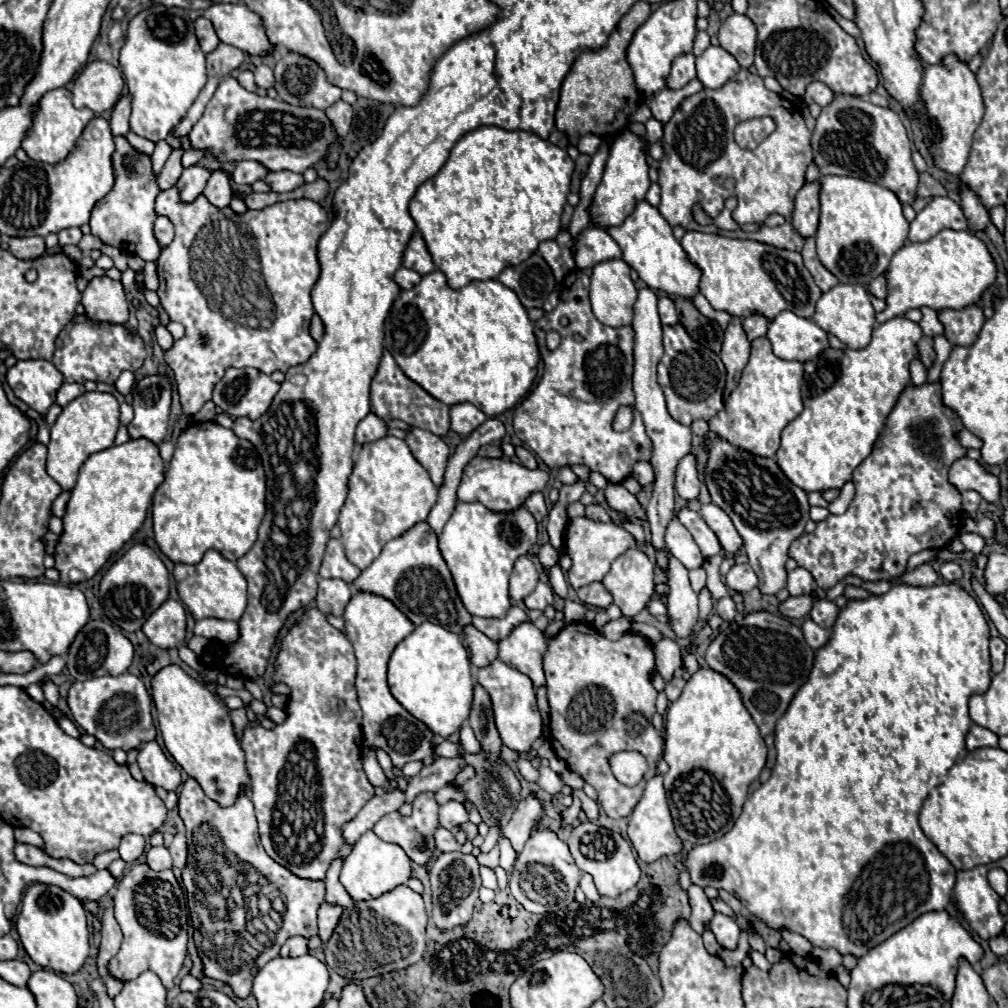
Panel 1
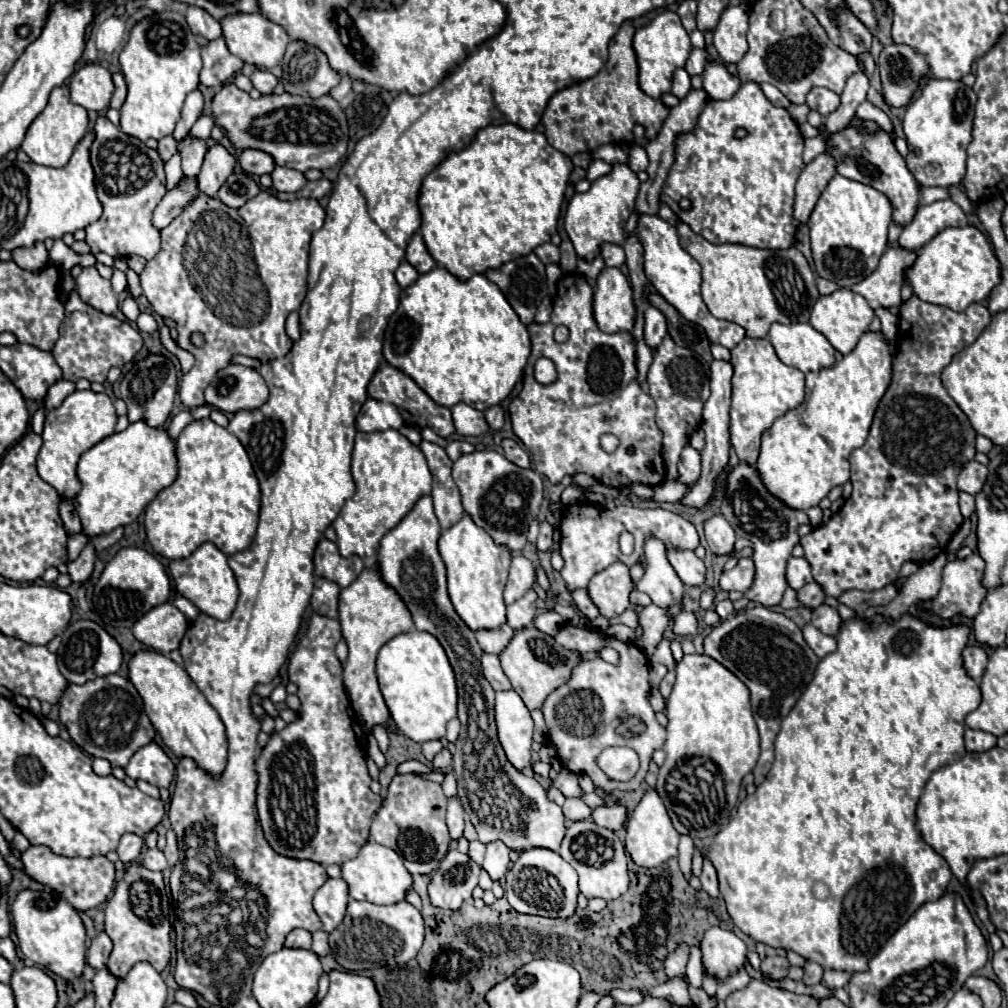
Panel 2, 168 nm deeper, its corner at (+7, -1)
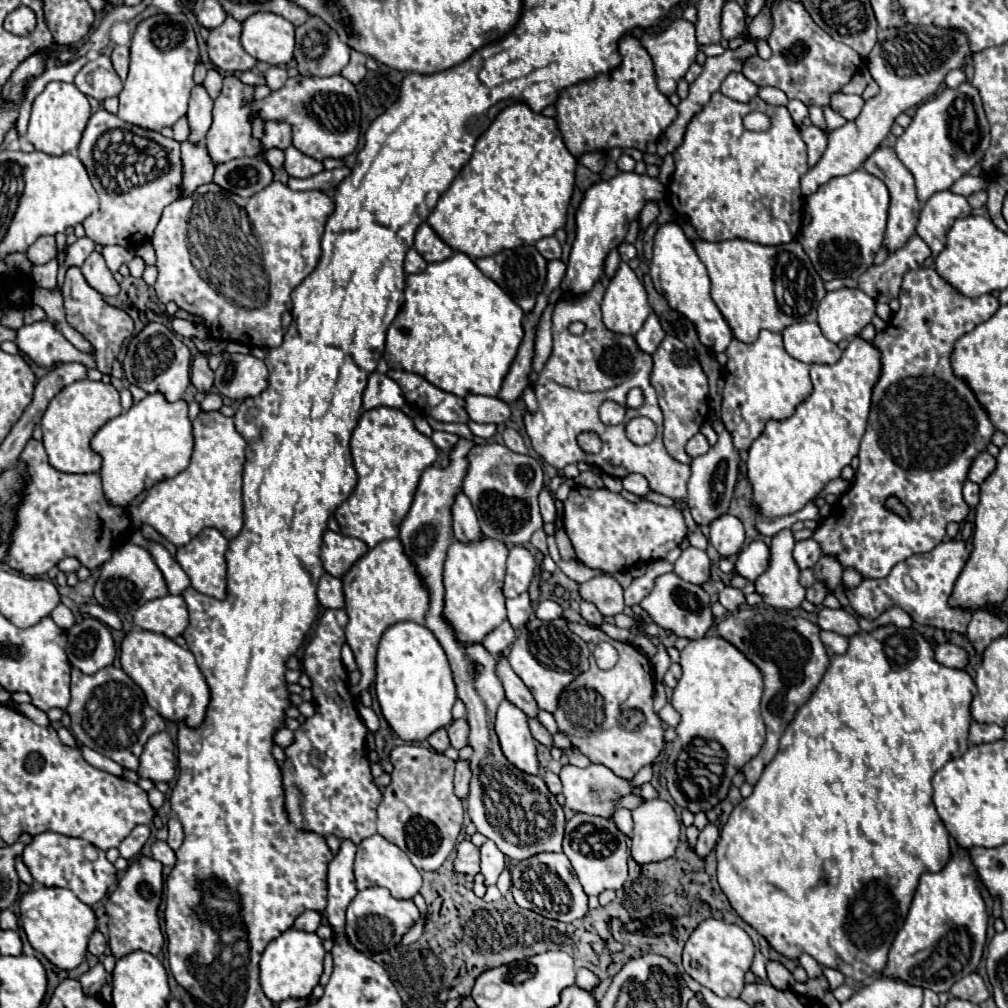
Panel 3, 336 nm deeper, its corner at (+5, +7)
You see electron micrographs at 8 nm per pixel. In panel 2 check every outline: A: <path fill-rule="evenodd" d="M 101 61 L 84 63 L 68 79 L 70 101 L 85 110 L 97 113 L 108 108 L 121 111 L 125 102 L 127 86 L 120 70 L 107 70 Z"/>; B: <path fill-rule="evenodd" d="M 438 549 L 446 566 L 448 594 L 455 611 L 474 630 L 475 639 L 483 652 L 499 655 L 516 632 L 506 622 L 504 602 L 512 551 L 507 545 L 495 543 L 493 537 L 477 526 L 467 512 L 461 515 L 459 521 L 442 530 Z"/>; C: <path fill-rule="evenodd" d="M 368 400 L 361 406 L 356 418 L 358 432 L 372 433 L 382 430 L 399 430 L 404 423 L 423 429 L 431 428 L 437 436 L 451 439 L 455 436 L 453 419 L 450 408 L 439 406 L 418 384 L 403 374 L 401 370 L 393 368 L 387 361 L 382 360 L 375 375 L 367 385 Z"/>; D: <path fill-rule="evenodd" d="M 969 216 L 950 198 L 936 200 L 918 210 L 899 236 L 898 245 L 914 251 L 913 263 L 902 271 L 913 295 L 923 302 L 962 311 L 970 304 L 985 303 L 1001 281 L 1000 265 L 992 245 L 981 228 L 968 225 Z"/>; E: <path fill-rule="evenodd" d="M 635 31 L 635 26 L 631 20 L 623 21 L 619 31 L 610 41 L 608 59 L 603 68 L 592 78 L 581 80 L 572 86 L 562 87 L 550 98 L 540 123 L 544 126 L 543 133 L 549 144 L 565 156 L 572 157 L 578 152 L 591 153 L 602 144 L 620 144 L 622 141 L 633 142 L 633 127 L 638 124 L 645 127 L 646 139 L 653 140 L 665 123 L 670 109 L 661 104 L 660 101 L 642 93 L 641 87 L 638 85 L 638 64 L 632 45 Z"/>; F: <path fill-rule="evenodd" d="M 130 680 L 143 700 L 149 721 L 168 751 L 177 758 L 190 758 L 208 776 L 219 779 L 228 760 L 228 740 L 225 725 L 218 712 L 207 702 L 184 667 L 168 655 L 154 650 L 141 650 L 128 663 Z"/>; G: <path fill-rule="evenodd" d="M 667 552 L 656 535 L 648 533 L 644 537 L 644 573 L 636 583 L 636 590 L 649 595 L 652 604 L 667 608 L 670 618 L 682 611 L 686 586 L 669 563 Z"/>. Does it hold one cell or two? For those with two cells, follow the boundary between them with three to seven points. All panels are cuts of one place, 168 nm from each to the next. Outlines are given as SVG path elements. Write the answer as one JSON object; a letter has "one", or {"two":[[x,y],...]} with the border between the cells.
{"A":{"two":[[113,71],[111,76],[114,90],[109,100],[110,107]]},"B":{"two":[[505,622],[494,628],[480,628],[474,631]]},"C":{"two":[[368,398],[371,397],[378,401],[392,403],[404,422]]},"D":{"two":[[967,225],[945,227],[914,251]]},"E":"one","F":"one","G":"one"}

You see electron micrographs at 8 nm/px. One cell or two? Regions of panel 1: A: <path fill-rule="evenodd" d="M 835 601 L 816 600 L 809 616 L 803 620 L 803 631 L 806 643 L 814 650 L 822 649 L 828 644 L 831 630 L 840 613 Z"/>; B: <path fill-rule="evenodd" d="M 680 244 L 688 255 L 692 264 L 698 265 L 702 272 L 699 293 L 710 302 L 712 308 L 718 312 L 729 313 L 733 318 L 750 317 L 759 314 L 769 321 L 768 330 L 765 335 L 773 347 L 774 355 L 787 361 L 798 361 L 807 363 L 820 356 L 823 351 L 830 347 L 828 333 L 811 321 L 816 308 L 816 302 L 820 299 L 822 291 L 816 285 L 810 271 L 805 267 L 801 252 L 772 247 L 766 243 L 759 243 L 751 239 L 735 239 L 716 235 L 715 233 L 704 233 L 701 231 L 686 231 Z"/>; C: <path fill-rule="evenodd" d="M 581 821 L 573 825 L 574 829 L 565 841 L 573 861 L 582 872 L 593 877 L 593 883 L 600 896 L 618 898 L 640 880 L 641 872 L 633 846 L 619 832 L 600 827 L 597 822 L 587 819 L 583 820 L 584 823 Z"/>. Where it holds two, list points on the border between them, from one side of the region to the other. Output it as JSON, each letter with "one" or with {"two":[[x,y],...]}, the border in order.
{"A":{"two":[[809,615],[816,623],[830,631]]},"B":{"two":[[810,319],[786,309],[782,310],[769,322]]},"C":"one"}

